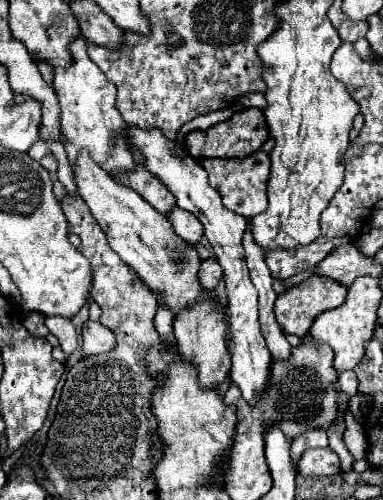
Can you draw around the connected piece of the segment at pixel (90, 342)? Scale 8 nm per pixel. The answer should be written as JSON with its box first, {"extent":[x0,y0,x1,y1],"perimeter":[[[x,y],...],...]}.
{"extent":[83,322,115,354],"perimeter":[[[85,322],[83,324],[83,354],[101,354],[109,352],[115,346],[115,336],[101,322]]]}

